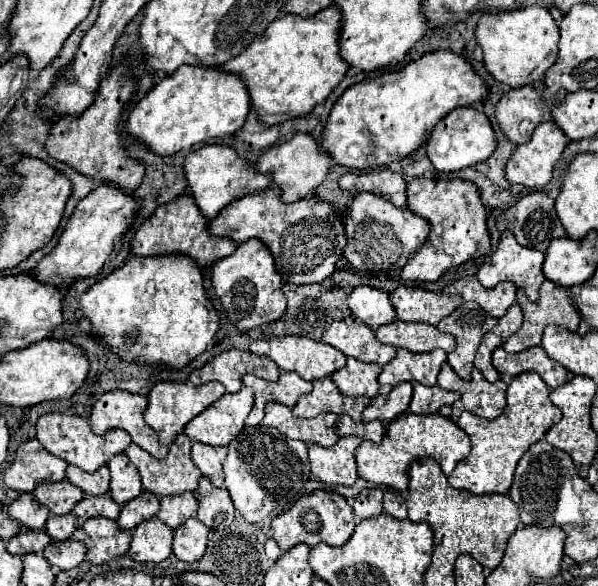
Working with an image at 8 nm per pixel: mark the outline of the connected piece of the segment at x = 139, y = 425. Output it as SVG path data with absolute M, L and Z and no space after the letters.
M108 392L100 396L90 414L90 426L94 434L104 434L112 428L122 428L130 434L132 442L154 458L164 458L168 448L158 442L156 432L144 422L144 410L148 400L130 392Z

